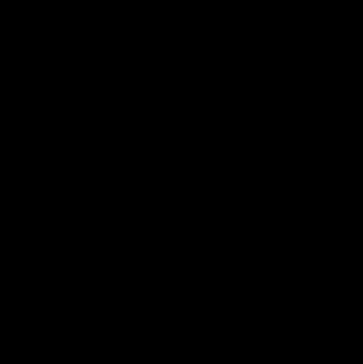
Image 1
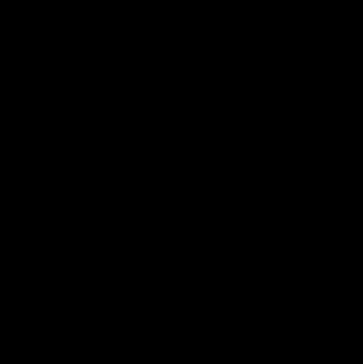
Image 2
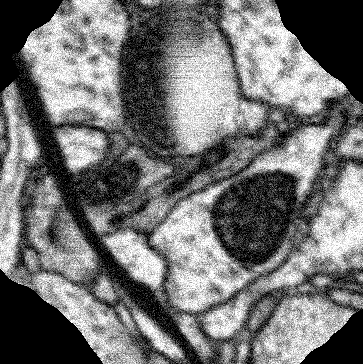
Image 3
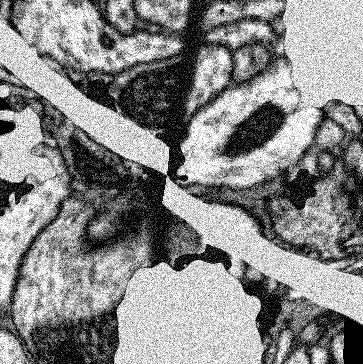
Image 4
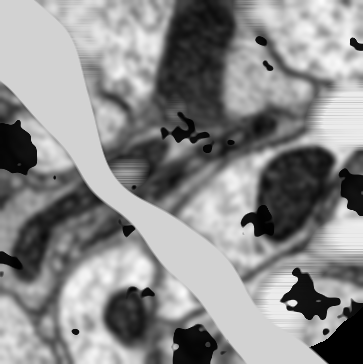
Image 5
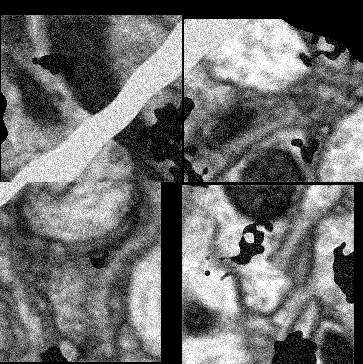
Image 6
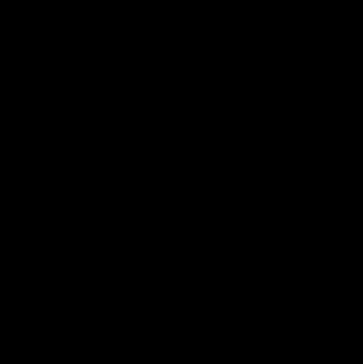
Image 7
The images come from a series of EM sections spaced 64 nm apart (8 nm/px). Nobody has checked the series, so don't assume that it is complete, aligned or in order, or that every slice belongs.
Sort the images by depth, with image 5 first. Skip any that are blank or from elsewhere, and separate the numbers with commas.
5, 3, 6, 4

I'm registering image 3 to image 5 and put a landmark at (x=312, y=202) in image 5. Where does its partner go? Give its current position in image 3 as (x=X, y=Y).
(x=282, y=224)

